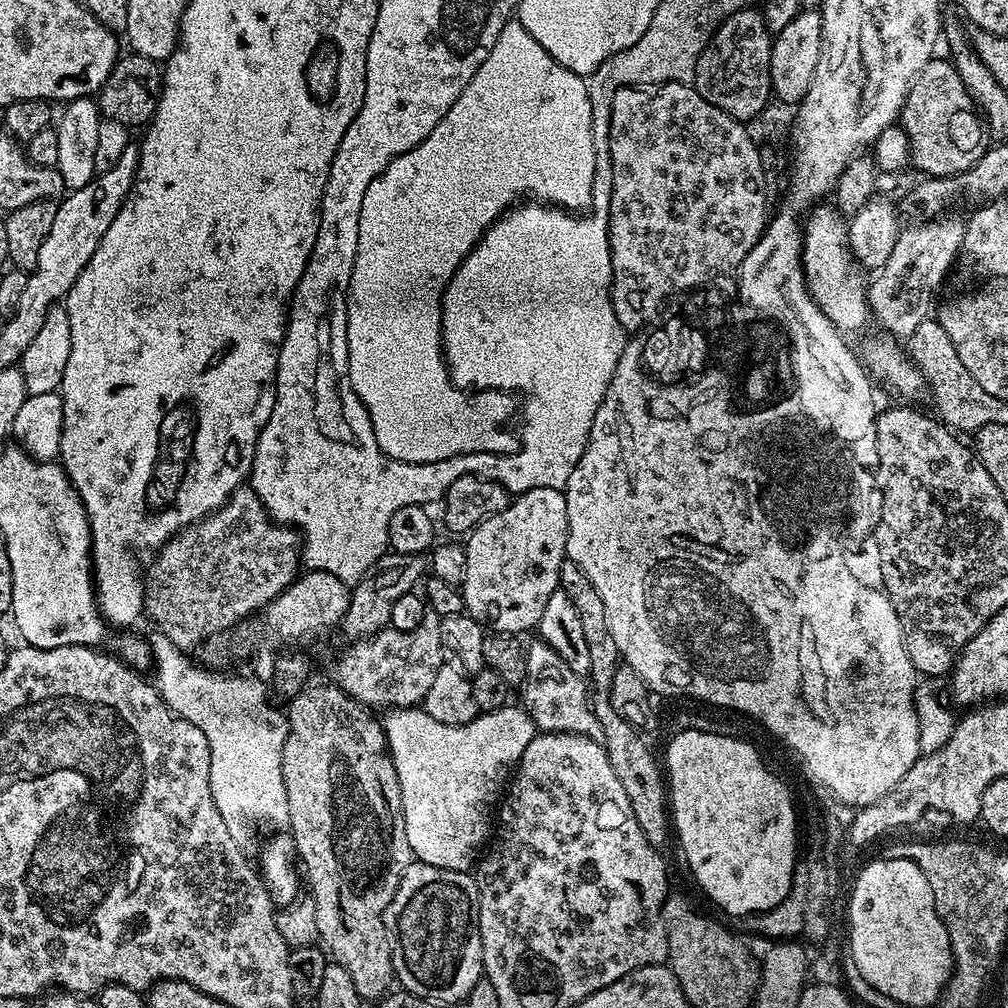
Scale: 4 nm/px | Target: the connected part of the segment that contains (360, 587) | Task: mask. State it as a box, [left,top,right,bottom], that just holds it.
[342,550,426,638]

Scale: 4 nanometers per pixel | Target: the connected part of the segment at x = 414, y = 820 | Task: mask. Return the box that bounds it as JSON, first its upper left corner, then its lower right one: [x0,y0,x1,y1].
[382,706,538,872]

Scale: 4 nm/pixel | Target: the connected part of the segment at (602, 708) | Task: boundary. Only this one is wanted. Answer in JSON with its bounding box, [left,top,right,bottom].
[559,562,670,846]

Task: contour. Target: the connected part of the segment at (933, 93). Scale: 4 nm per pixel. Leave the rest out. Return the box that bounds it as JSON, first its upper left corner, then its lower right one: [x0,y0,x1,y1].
[898,58,986,178]

